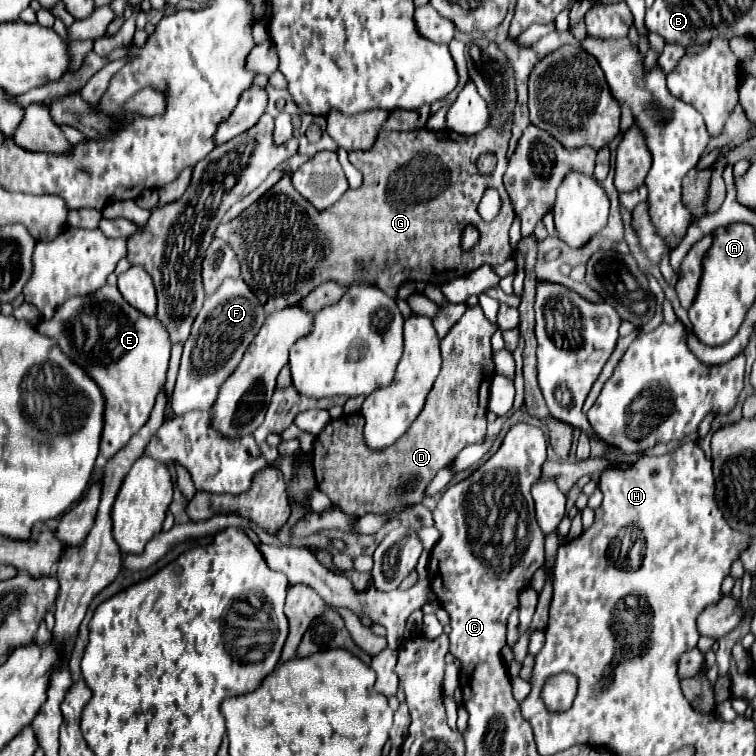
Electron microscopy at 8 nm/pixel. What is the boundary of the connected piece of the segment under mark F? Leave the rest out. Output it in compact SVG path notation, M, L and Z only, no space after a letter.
M224 279L220 289L206 297L202 311L192 325L192 333L184 343L182 363L172 395L172 409L176 415L184 415L188 411L210 411L216 401L218 387L236 369L264 319L266 315L260 301L242 279Z

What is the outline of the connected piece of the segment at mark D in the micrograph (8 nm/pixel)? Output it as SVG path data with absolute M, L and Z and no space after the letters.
M468 307L462 319L440 341L442 369L426 397L422 413L412 427L384 451L372 451L364 443L364 417L360 413L332 419L316 437L312 465L318 489L344 513L386 513L416 505L424 499L428 481L472 443L486 441L488 387L494 377L490 337L496 325L488 323L482 309Z

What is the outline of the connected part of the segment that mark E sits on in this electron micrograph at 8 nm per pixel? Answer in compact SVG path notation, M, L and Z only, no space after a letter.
M104 285L86 297L68 299L50 321L38 325L38 331L56 339L60 349L92 375L106 397L104 433L96 459L96 471L100 471L146 425L152 413L154 401L166 383L170 361L168 331L156 317L136 311L112 285Z

